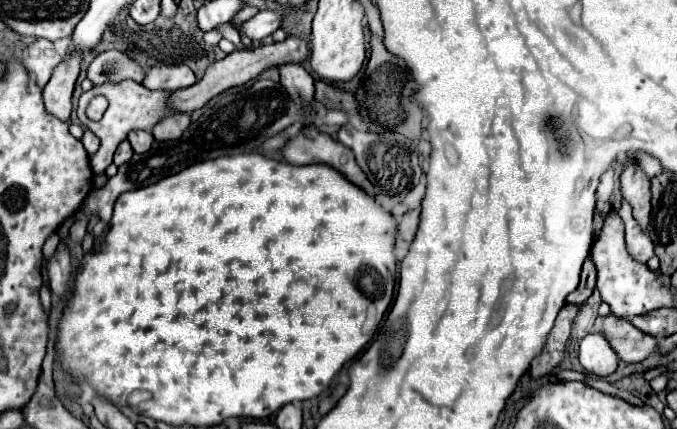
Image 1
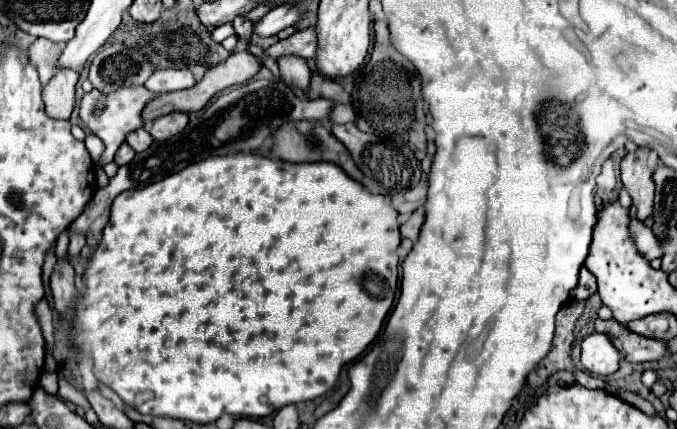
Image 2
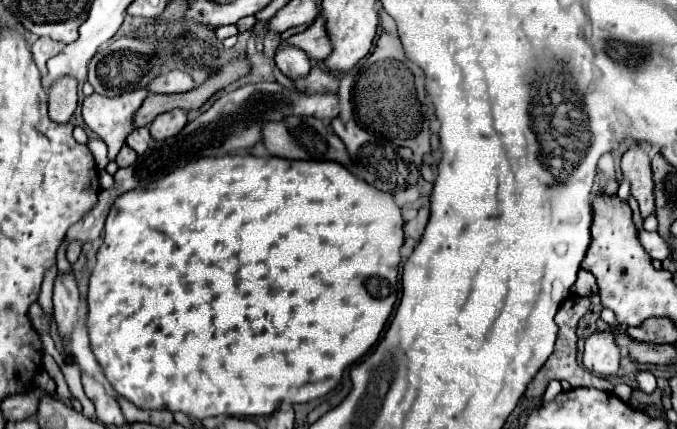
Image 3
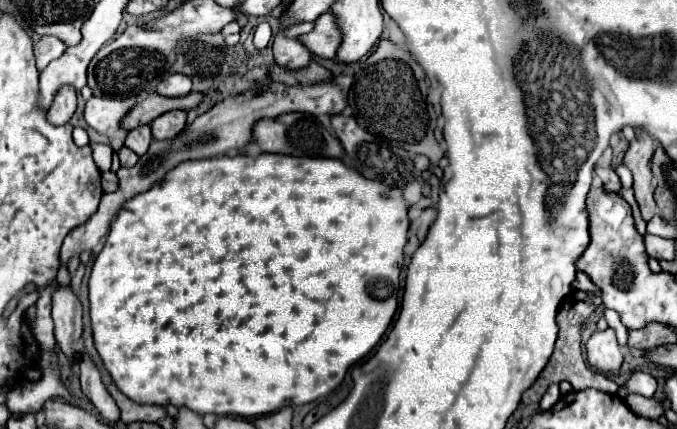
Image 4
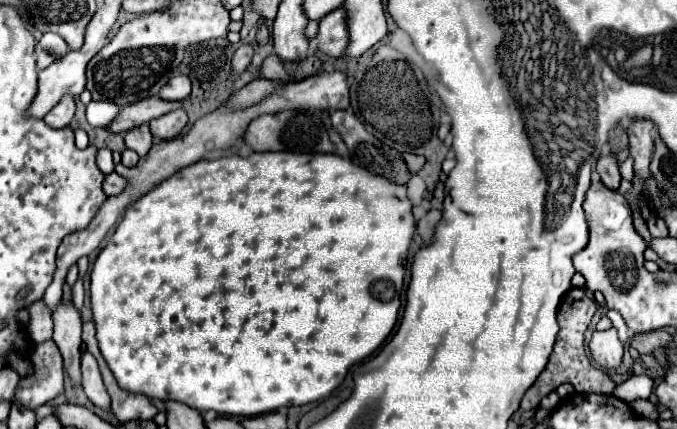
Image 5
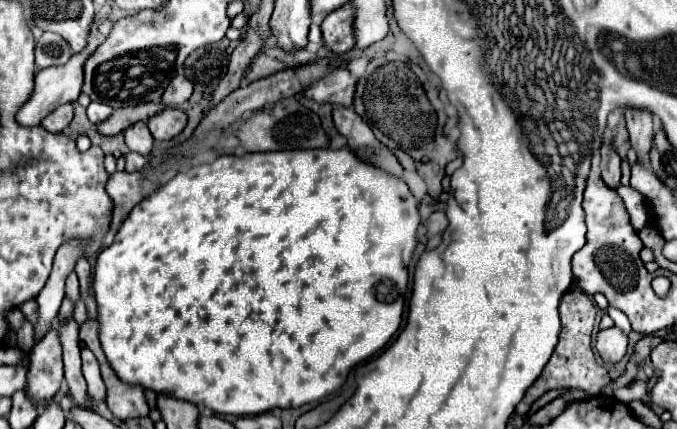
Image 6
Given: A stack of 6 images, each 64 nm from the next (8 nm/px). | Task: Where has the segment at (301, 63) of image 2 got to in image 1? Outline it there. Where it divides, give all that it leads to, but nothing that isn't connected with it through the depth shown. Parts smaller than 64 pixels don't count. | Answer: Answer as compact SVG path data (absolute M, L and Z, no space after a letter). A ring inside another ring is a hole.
M282 64L280 70L280 84L286 88L286 92L296 98L298 104L310 106L310 100L314 96L314 78L304 70L302 64Z

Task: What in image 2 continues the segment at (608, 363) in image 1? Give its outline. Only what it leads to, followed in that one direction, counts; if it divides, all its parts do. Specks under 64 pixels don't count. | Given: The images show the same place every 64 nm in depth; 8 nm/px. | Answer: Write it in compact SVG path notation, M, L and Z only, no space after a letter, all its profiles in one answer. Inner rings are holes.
M590 334L582 342L582 366L596 376L610 376L618 370L620 352L604 334Z

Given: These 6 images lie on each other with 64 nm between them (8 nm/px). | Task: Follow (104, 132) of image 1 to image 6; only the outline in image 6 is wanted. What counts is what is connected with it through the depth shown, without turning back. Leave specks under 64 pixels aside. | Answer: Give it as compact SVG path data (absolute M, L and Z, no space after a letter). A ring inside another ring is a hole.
M90 102L90 106L88 106L88 118L90 118L90 122L92 122L92 124L106 120L110 114L112 114L112 108L110 108L108 104Z

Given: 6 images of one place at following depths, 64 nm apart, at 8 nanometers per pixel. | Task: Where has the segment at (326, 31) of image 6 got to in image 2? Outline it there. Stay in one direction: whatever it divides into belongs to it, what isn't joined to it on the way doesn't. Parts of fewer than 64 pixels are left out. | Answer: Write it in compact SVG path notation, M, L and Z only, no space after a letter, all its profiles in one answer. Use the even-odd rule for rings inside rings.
M306 28L306 30L298 30L296 34L292 34L290 38L286 40L280 40L278 44L270 46L266 50L268 56L272 56L274 60L280 58L280 56L286 56L286 54L296 54L296 56L302 56L306 60L310 58L316 58L318 54L318 40L316 40L316 28Z

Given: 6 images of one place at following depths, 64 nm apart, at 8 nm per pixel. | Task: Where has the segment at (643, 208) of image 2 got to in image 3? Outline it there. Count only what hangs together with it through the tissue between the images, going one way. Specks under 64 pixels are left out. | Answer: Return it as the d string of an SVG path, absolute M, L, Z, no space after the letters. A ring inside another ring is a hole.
M636 142L622 156L622 174L630 180L630 194L640 204L642 218L654 214L654 180L650 170L650 144Z

